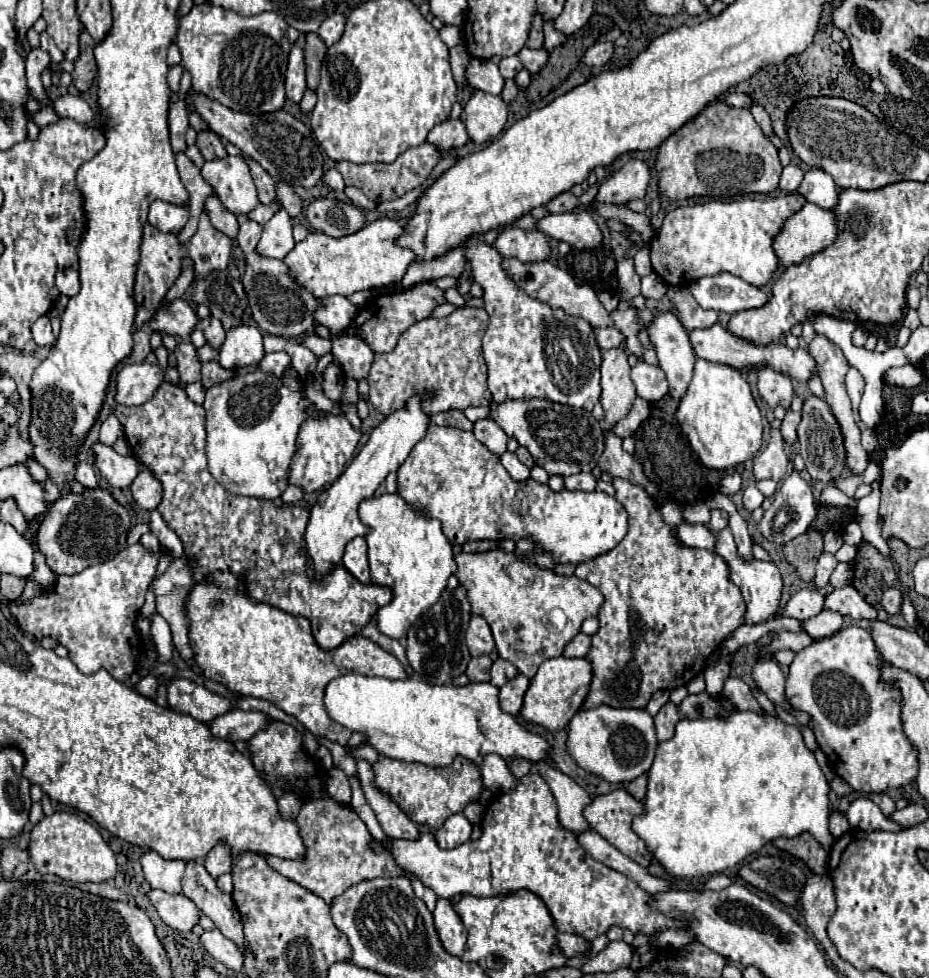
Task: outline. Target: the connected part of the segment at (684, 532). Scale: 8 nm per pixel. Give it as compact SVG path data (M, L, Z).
M677 525L677 537L685 547L701 547L707 551L715 551L715 535L705 525Z

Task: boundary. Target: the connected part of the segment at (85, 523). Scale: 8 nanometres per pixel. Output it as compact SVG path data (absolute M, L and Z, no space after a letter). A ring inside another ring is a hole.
M95 487L85 489L83 493L65 493L65 497L55 501L51 513L47 513L39 527L39 549L57 575L73 575L81 573L89 565L109 561L123 551L127 547L125 539L129 529L129 511L119 505L107 489Z

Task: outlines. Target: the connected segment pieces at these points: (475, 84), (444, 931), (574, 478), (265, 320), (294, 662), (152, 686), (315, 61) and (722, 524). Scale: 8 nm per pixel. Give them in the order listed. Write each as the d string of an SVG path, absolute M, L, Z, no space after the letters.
M471 57L465 69L465 79L467 79L467 85L471 85L473 89L479 89L491 95L499 95L503 89L503 77L497 65L489 59Z
M449 899L437 901L433 919L435 919L435 929L437 929L443 949L455 957L461 957L463 949L465 949L465 941L467 941L467 929L459 921L459 915L451 909Z
M575 473L575 475L565 477L565 487L571 491L575 491L575 489L595 491L595 485L597 485L597 479L591 473Z
M249 217L239 219L239 245L245 253L245 275L243 275L243 287L249 297L249 305L253 311L253 319L257 321L261 331L267 331L271 335L287 335L287 337L299 337L305 331L311 331L315 325L313 311L319 305L319 299L315 299L307 289L303 289L291 275L289 269L279 259L267 259L259 257L255 251L255 245L261 237L261 225L255 223Z
M217 571L203 583L195 583L187 593L187 637L193 649L193 659L205 679L221 681L225 687L245 697L267 699L287 715L293 715L313 735L335 741L345 749L355 749L365 743L361 733L331 721L323 709L323 689L327 687L327 681L343 673L403 679L403 665L377 643L359 635L349 637L343 645L331 651L321 649L311 635L309 619L253 601L247 591L239 591L243 583L243 575Z
M147 675L147 677L143 677L143 679L139 681L139 685L137 685L137 691L139 691L139 693L141 693L143 697L155 700L157 693L157 685L159 685L157 677L155 677L155 675Z
M309 33L307 45L305 45L305 63L307 63L307 87L313 89L313 91L319 85L319 67L321 67L325 53L327 53L327 47L319 39L319 35Z
M713 509L711 511L711 521L709 521L709 529L713 533L719 533L721 529L725 529L729 525L729 515L725 511L719 511L719 509Z

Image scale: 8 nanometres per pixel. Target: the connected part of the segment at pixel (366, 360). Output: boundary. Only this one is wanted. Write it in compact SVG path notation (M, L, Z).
M347 335L333 341L333 357L339 361L343 377L349 375L355 381L367 379L373 355L375 353L367 347L367 343L361 337Z

